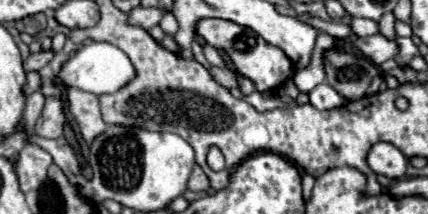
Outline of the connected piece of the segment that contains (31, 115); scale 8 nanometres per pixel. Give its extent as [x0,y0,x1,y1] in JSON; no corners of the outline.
[24,91,44,133]

